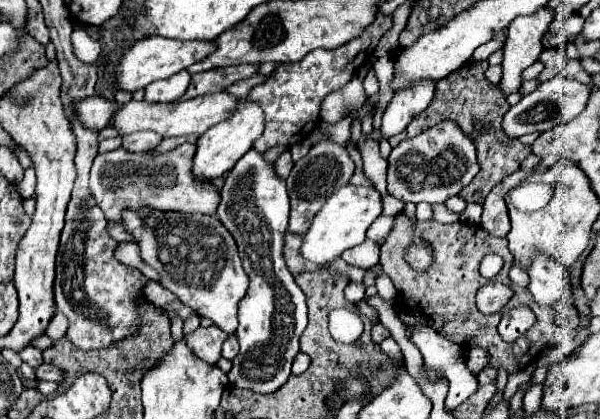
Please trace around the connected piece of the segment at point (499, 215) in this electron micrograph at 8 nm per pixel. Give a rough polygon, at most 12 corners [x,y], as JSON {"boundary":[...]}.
{"boundary":[[532,170],[512,172],[492,188],[482,204],[480,226],[490,236],[506,238],[510,218],[504,194]]}

